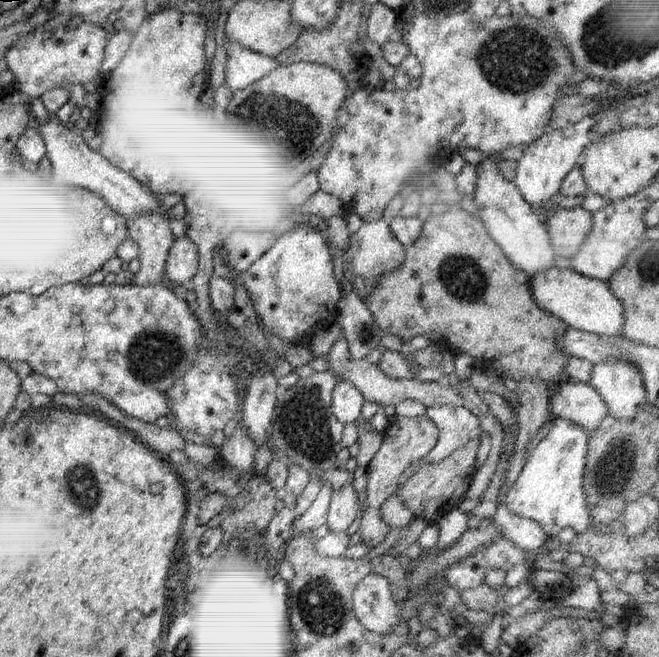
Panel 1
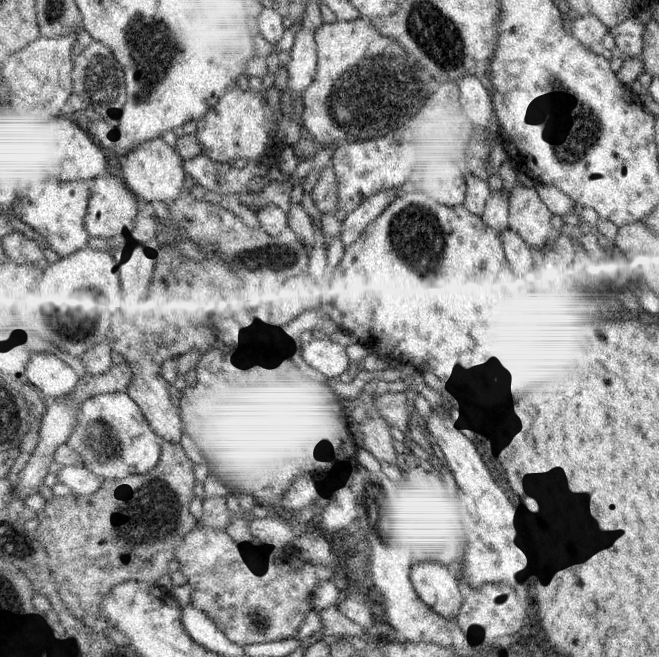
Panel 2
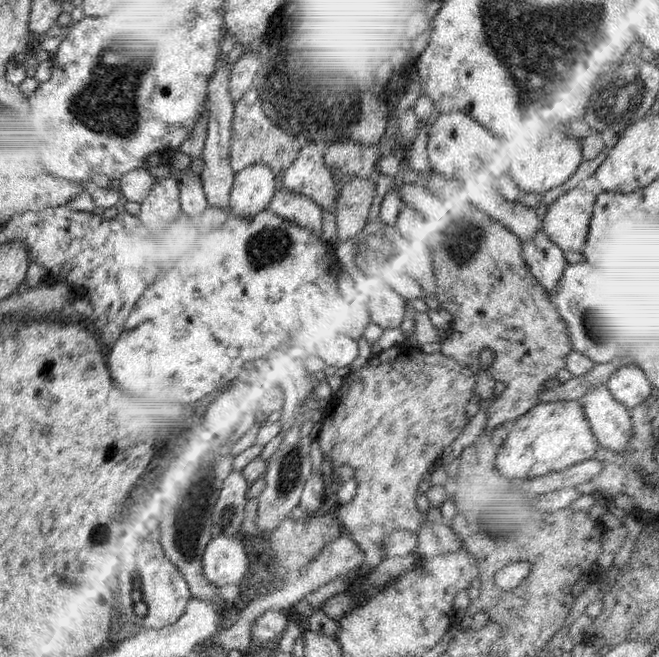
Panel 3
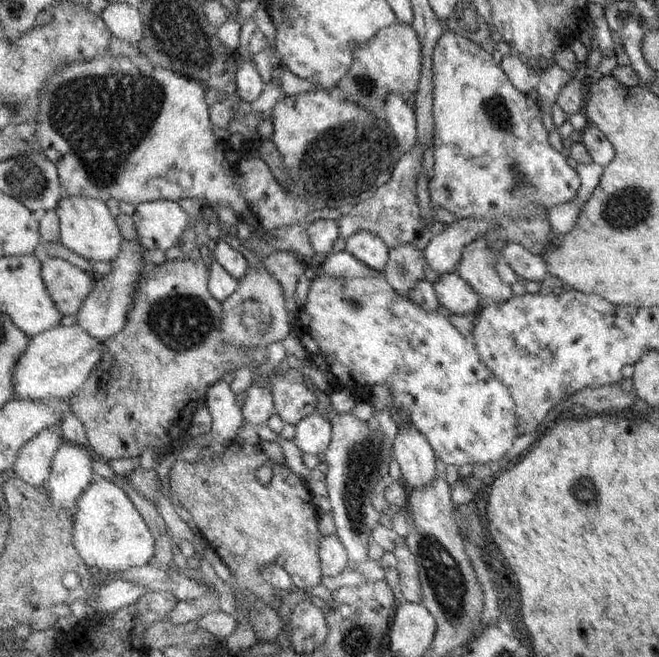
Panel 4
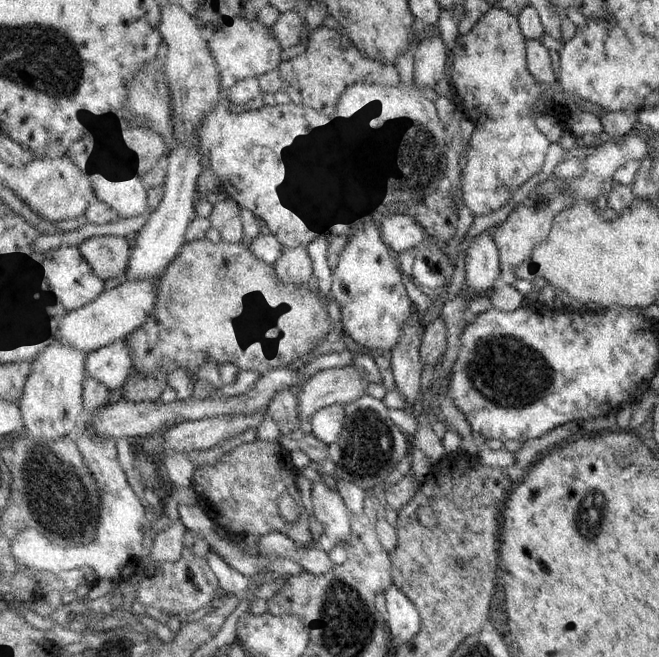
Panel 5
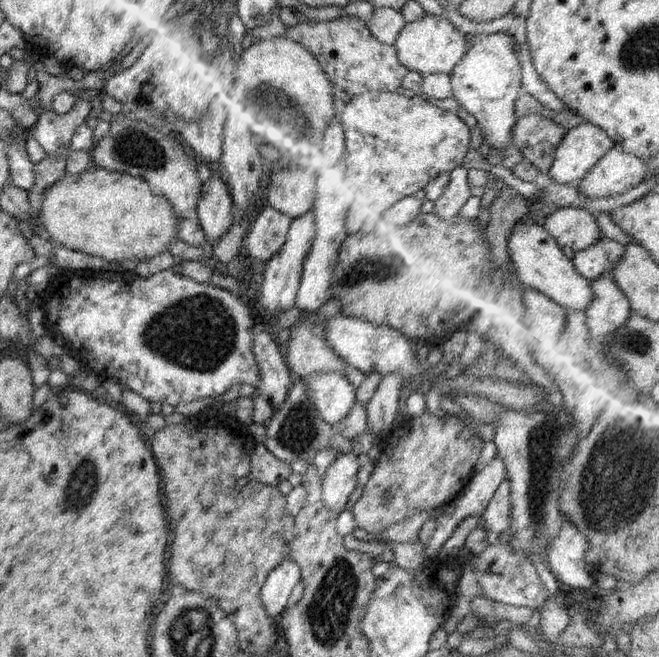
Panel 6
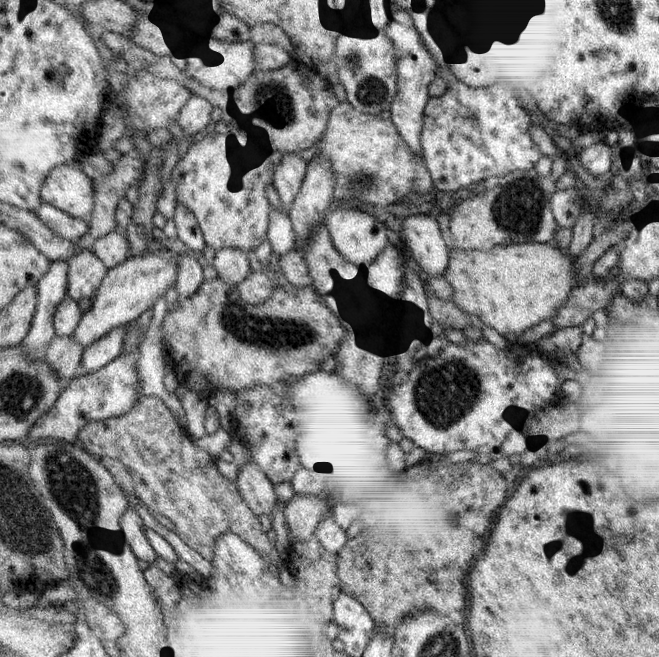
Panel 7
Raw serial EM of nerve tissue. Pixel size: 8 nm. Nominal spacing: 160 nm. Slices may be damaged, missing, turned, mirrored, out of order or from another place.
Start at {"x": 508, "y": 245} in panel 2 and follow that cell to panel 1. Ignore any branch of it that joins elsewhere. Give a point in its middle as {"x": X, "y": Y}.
{"x": 181, "y": 265}

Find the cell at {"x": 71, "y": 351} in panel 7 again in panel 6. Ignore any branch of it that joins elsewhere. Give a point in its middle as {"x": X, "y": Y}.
{"x": 574, "y": 340}

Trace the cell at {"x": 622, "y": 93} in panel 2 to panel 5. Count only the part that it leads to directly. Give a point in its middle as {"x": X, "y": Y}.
{"x": 488, "y": 68}

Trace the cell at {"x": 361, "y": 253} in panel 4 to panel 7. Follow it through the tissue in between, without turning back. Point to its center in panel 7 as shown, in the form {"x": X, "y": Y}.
{"x": 358, "y": 236}

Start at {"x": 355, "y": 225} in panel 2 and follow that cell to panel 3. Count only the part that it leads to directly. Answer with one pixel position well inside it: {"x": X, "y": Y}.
{"x": 290, "y": 207}

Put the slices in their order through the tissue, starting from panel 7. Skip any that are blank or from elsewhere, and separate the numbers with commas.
7, 6, 5, 1, 4, 3, 2

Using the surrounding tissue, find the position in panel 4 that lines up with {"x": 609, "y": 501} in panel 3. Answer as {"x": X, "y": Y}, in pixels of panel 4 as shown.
{"x": 38, "y": 596}

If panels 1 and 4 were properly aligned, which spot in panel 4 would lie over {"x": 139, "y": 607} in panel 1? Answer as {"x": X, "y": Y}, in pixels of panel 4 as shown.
{"x": 550, "y": 621}

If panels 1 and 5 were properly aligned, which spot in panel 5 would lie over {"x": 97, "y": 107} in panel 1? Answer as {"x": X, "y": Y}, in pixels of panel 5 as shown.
{"x": 564, "y": 123}

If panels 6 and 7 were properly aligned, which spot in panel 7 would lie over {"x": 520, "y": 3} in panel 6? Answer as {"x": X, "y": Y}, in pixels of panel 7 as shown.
{"x": 104, "y": 31}

